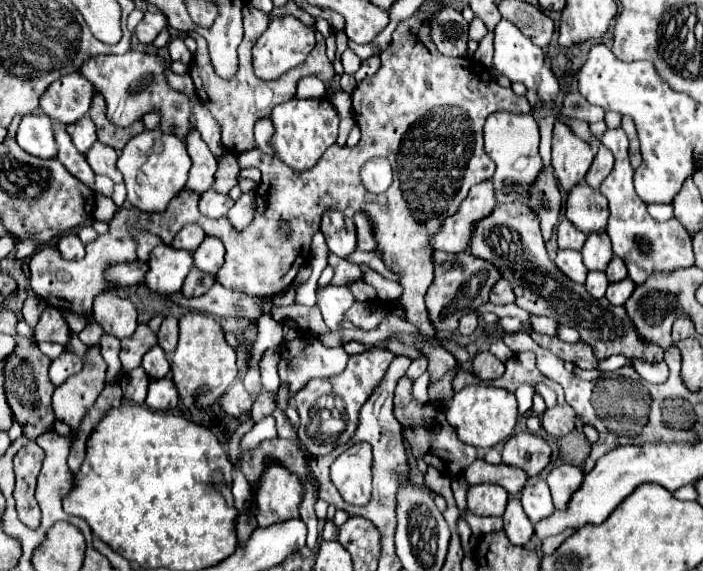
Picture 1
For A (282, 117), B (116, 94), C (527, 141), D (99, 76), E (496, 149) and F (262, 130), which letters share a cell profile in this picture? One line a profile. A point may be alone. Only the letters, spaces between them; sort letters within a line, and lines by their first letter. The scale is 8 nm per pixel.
A
B D
C E
F

